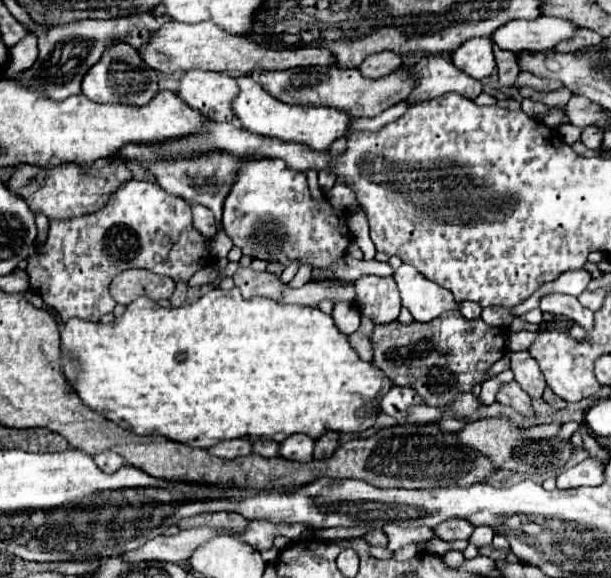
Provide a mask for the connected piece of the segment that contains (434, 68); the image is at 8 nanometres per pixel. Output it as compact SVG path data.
M424 57L414 67L410 67L410 71L416 75L416 81L418 81L416 89L408 97L410 105L420 103L420 101L428 101L447 93L457 93L470 100L476 99L482 93L482 83L480 81L476 81L476 79L474 81L468 81L472 77L468 77L466 73L462 73L460 69L456 69L454 63L452 61L446 61L444 57Z

